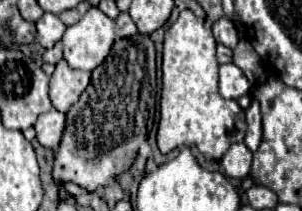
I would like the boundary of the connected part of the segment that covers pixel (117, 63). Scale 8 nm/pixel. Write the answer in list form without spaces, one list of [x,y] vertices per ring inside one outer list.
[[[137,33],[129,39],[117,39],[107,59],[93,71],[89,87],[81,93],[79,101],[67,111],[65,135],[53,159],[53,181],[57,183],[77,183],[89,193],[103,189],[111,179],[129,171],[137,157],[139,145],[147,139],[147,119],[155,111],[155,45],[149,35]]]

